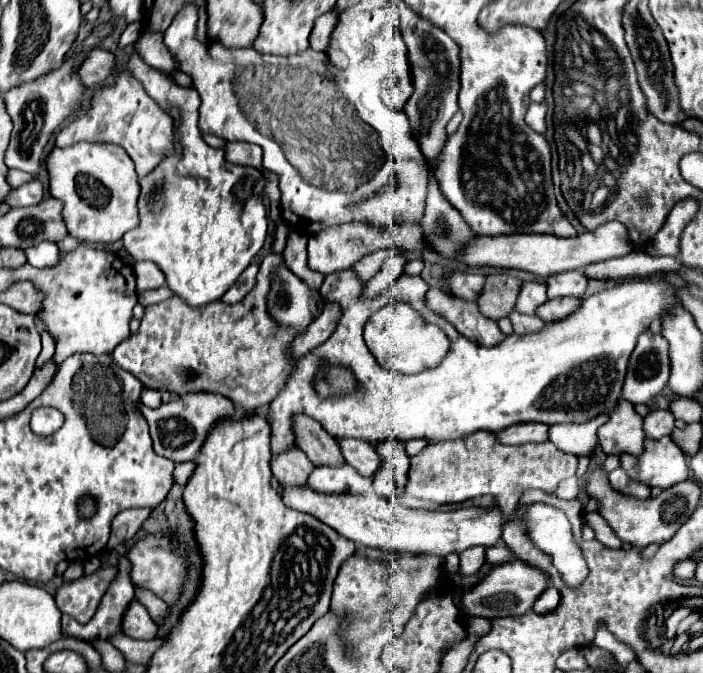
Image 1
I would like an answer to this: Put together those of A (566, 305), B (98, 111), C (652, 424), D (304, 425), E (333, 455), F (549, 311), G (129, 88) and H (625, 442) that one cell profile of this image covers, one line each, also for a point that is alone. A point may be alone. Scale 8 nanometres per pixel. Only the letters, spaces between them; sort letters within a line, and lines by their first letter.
A F
B G
C
D E
H

